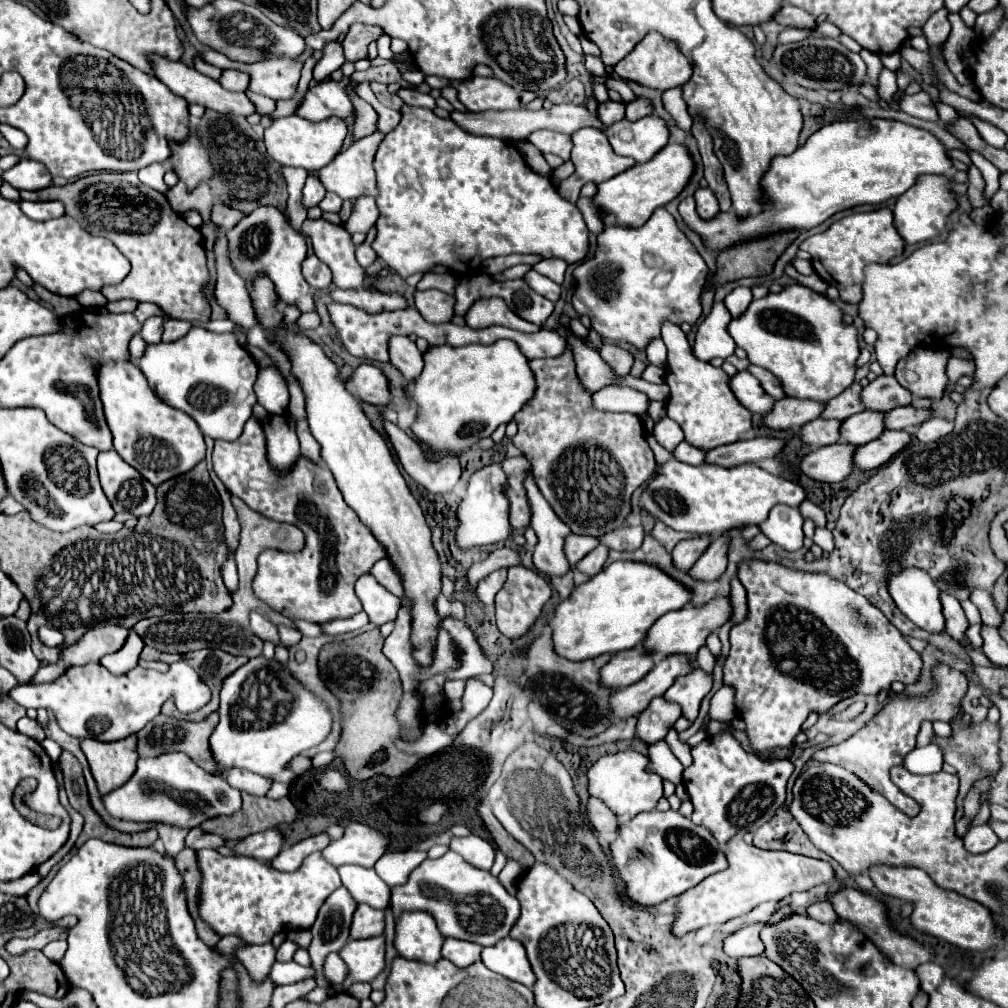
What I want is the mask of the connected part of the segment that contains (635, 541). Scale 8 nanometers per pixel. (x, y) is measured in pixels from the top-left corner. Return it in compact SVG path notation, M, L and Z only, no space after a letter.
M626 526L620 530L608 532L606 536L600 538L600 542L614 550L636 550L636 548L640 548L642 538L644 538L642 526Z

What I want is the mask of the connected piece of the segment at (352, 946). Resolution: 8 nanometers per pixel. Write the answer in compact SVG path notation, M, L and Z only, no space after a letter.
M384 936L350 940L340 950L340 956L350 968L350 974L344 980L344 988L350 988L354 982L372 982L386 966L384 954L386 954Z

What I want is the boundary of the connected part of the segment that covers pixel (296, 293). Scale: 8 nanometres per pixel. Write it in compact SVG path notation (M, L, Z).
M272 206L256 208L256 212L242 218L234 230L228 230L228 256L236 272L246 280L252 280L256 274L266 272L276 284L276 294L280 302L296 304L302 312L310 312L316 308L310 286L300 272L306 250L306 236L300 230L294 230L284 212Z

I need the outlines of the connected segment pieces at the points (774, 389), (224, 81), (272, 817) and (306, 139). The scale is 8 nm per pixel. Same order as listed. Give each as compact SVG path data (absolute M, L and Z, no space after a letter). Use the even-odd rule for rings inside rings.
M750 366L748 372L752 372L752 374L760 380L762 388L764 388L770 396L774 396L776 400L782 400L782 398L784 398L784 390L780 388L780 380L776 380L776 376L772 376L772 372L768 372L766 368L760 368L760 366Z
M224 70L220 84L232 92L244 92L250 84L250 74L242 72L242 70Z
M242 792L242 808L232 816L216 816L216 820L204 820L204 832L216 832L224 840L240 840L280 824L296 820L296 806L288 798L272 800L268 796L252 796Z
M296 114L274 120L264 132L264 144L268 154L282 166L298 166L310 172L318 172L334 160L346 138L346 124L340 118L326 118L320 122L304 120Z

